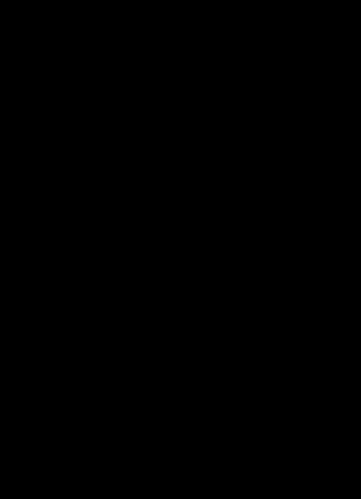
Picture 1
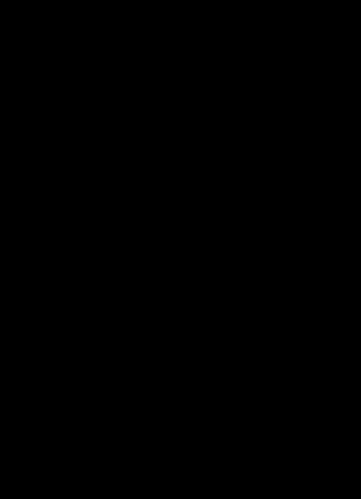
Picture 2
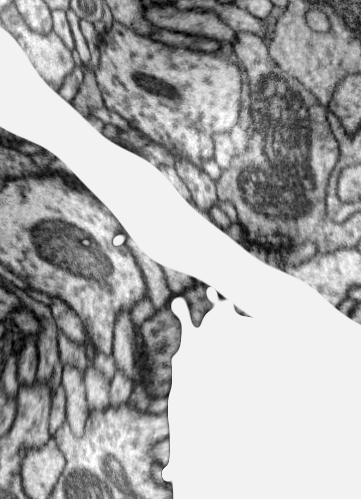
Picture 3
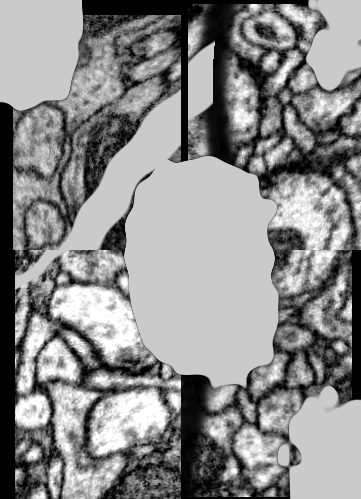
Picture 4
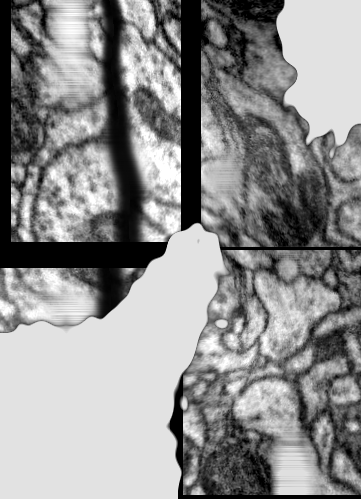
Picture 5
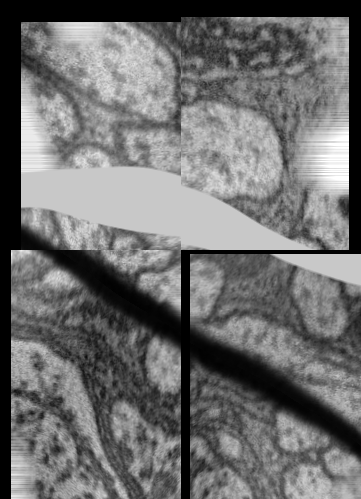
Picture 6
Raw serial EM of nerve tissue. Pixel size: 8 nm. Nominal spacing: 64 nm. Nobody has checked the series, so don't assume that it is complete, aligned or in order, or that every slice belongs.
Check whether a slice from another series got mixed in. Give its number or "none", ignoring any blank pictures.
6

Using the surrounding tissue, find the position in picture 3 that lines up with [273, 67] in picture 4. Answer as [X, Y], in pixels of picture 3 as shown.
[84, 36]

